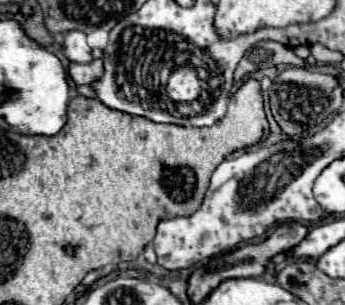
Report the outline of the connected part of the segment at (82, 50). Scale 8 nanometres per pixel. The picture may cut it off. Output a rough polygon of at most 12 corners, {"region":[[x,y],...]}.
{"region":[[80,31],[62,35],[62,53],[74,63],[90,63],[90,47]]}

